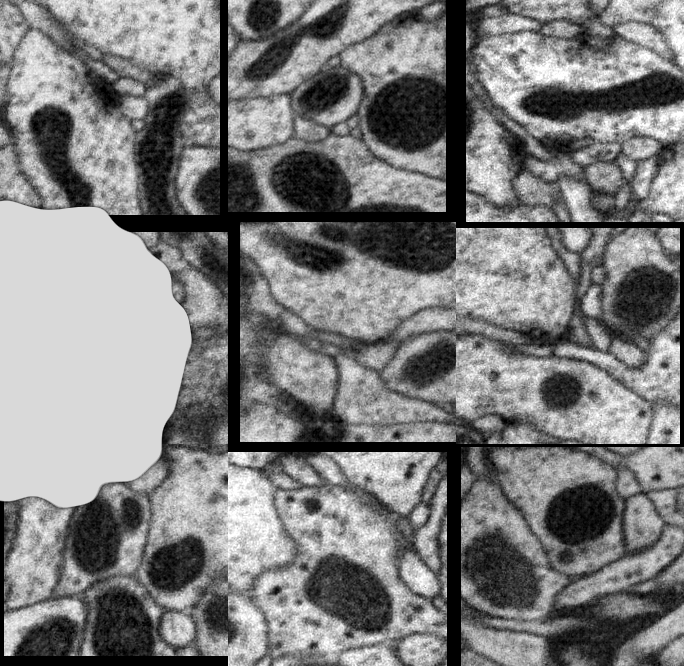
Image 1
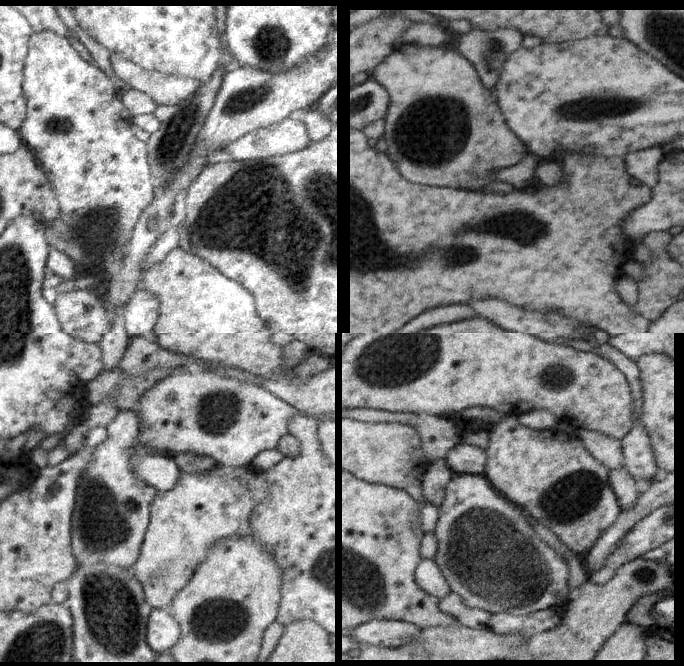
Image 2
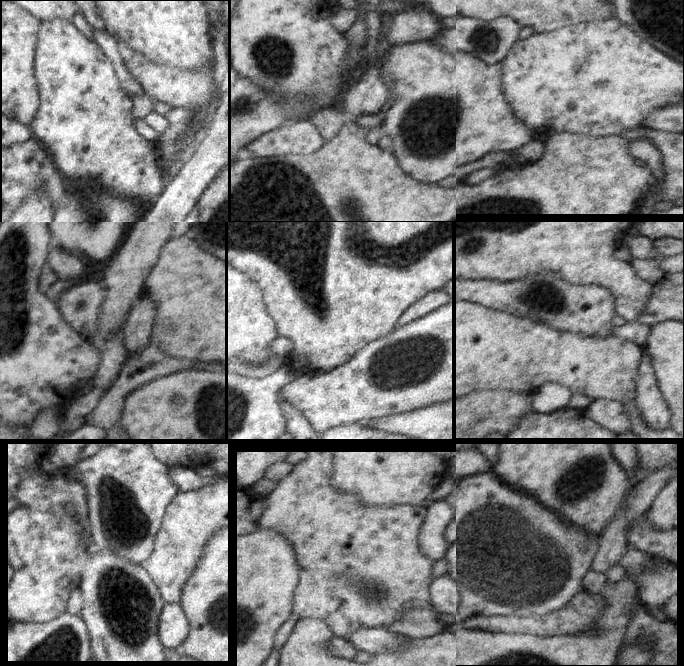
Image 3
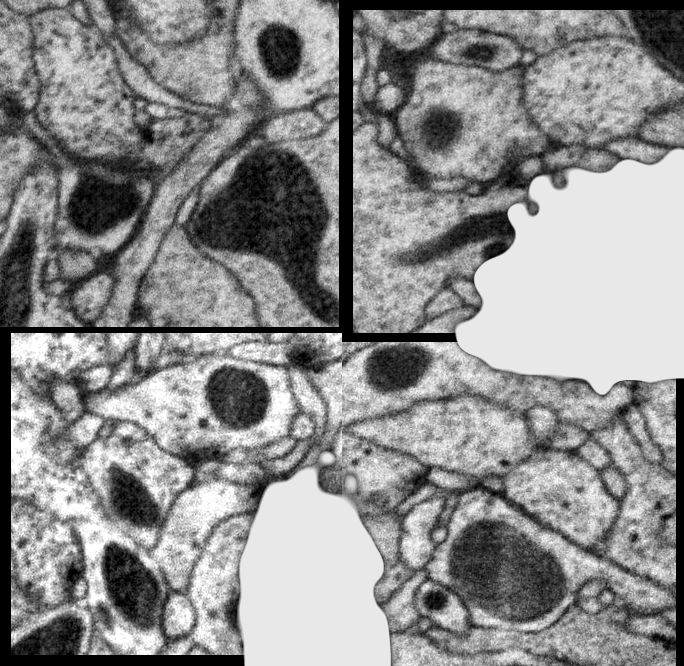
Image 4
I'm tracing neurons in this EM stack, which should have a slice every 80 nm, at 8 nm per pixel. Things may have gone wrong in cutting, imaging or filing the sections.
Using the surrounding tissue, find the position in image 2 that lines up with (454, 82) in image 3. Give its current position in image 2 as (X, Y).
(454, 88)

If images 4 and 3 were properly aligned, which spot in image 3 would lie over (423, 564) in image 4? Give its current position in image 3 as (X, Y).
(438, 561)

